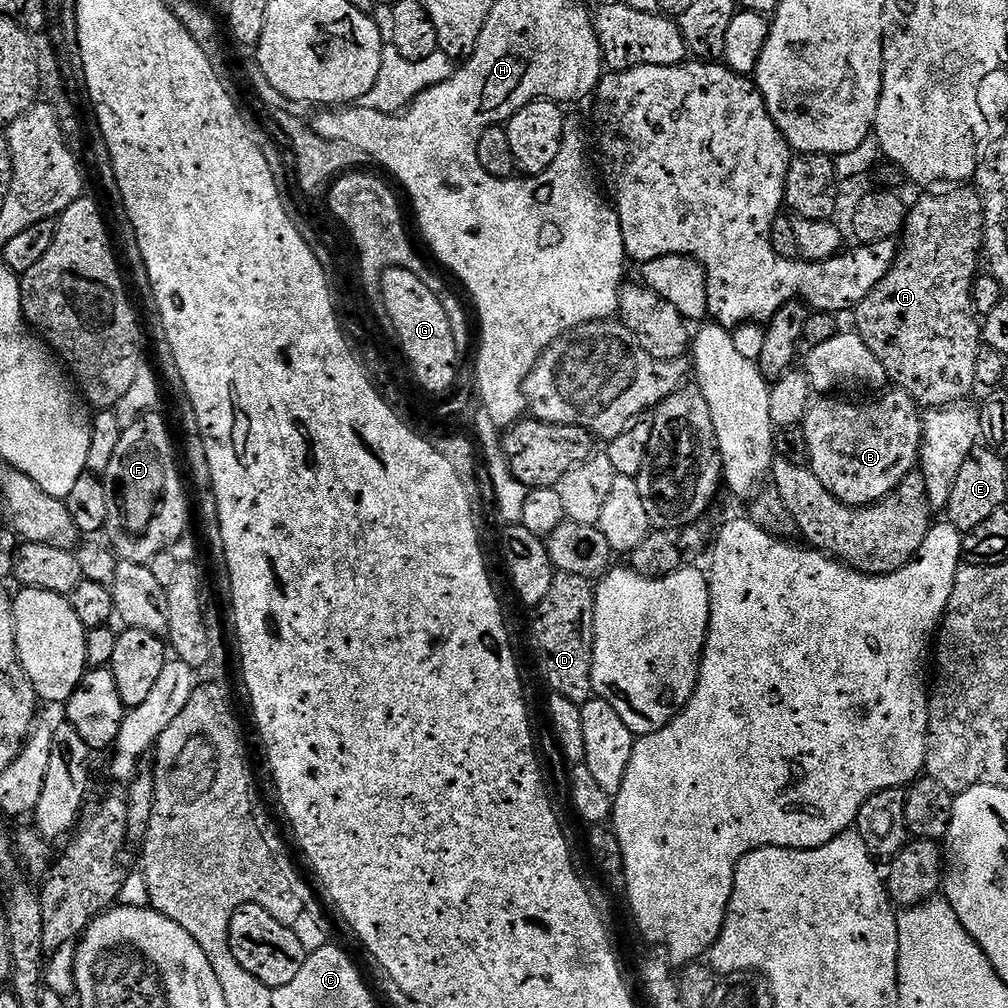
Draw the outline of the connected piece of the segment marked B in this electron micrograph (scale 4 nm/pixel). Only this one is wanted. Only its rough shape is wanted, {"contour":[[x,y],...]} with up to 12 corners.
{"contour":[[907,392],[820,398],[807,463],[844,504],[884,499],[917,467]]}

